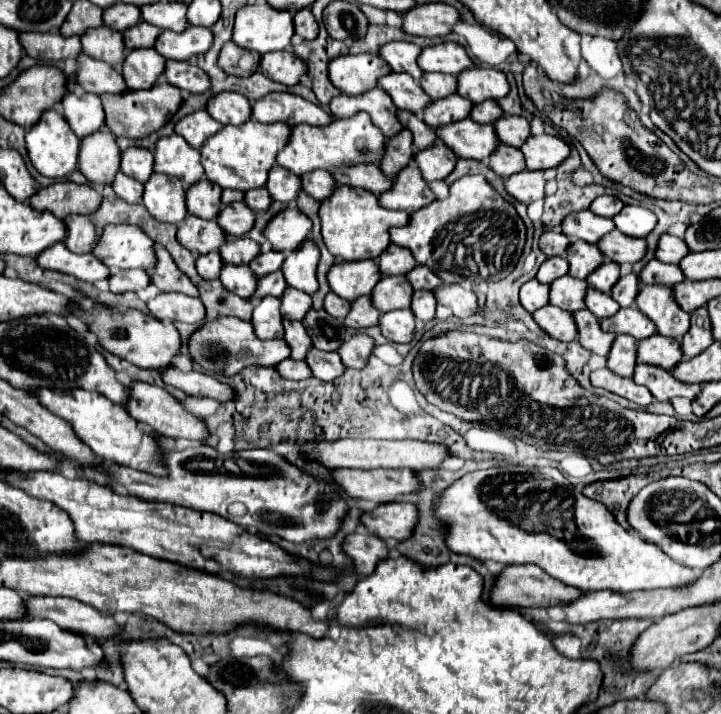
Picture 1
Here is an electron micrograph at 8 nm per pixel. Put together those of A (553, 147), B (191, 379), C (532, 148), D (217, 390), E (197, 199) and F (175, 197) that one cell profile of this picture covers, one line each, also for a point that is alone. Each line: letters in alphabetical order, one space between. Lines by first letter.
A C
B D
E
F

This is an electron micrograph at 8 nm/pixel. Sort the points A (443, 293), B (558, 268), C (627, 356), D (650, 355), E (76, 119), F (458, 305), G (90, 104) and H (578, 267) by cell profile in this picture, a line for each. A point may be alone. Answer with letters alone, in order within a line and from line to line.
A F
B
C
D
E G
H

